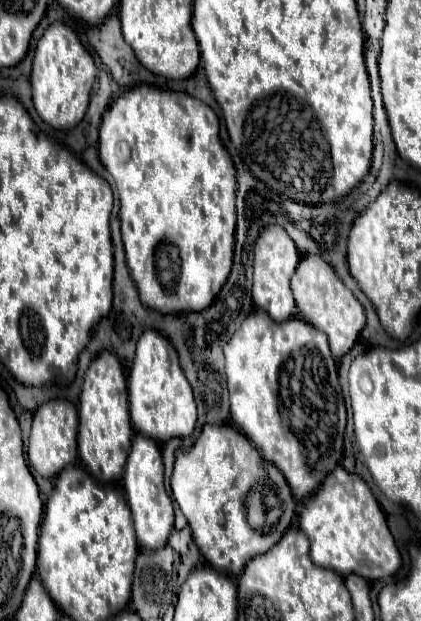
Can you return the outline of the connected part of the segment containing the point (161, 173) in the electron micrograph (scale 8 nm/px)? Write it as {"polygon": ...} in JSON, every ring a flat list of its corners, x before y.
{"polygon":[[136,85,120,95,102,117,100,161,116,183,126,261,140,299,164,315,210,307,230,275,236,229,236,169,220,141,216,113,192,95]]}

